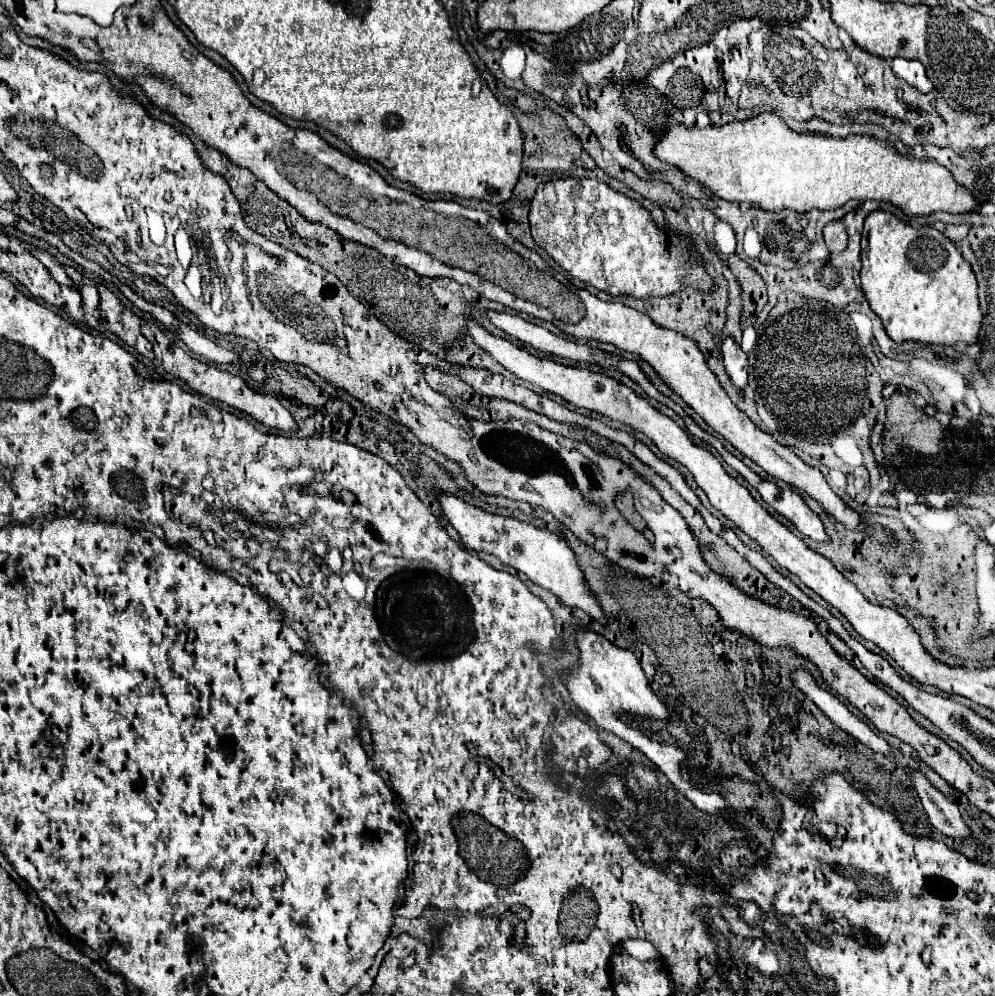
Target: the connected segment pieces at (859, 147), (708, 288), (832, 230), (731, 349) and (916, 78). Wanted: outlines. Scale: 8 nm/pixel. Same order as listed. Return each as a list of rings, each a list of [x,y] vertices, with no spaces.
[[[760,113],[748,121],[734,121],[728,125],[710,125],[710,127],[686,127],[686,125],[670,125],[666,133],[654,145],[656,157],[684,175],[700,181],[714,195],[732,203],[748,203],[752,207],[760,207],[764,211],[784,211],[792,209],[798,213],[806,213],[810,209],[838,209],[850,199],[866,201],[888,201],[894,207],[902,209],[906,215],[930,215],[934,211],[948,213],[968,213],[978,201],[958,185],[952,173],[940,167],[934,161],[912,159],[900,155],[888,141],[850,135],[846,139],[828,137],[828,135],[812,135],[812,133],[796,133],[786,127],[786,123],[774,113]]]
[[[550,179],[536,187],[530,203],[530,231],[538,247],[542,247],[568,275],[594,285],[600,291],[626,297],[664,297],[676,293],[682,287],[696,287],[704,293],[712,293],[714,283],[710,275],[690,257],[692,243],[688,237],[676,237],[668,229],[658,229],[650,213],[640,203],[614,191],[600,179]]]
[[[832,221],[824,227],[822,231],[824,235],[824,243],[828,247],[830,253],[840,253],[846,249],[846,243],[848,243],[848,235],[846,235],[846,229],[842,225],[842,221]]]
[[[728,337],[722,341],[722,355],[724,355],[724,365],[726,365],[726,371],[732,379],[732,383],[738,387],[738,389],[744,389],[746,387],[746,369],[748,369],[748,361],[746,361],[746,355],[744,351],[740,349],[740,345]]]
[[[896,57],[890,61],[892,65],[892,73],[896,73],[896,77],[900,77],[902,81],[906,81],[908,85],[916,87],[922,93],[930,93],[934,87],[926,77],[924,65],[920,61],[914,59],[904,59],[904,57]]]

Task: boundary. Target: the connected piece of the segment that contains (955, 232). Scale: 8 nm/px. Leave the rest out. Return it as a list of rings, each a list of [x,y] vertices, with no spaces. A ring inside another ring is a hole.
[[[962,223],[962,225],[946,225],[944,235],[946,235],[952,243],[958,243],[964,235],[968,235],[968,231],[970,231],[970,225],[968,225],[968,223]]]

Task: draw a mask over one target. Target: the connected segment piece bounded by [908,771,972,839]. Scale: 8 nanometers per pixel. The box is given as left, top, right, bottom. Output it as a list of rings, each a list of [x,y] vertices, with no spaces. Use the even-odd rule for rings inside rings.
[[[910,771],[908,779],[912,781],[930,823],[944,835],[954,837],[954,839],[972,839],[972,829],[962,821],[958,807],[948,801],[938,789],[934,789],[928,779],[924,779],[922,773]]]

